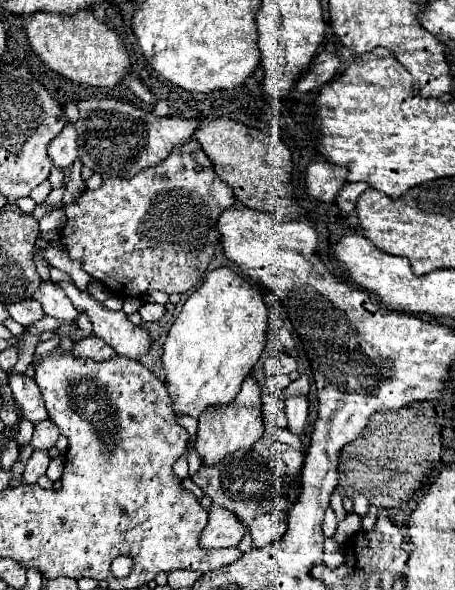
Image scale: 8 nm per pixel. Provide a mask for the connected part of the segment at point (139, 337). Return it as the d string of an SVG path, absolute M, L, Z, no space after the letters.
M60 283L76 309L84 309L94 325L94 335L102 337L122 357L138 359L150 351L152 337L146 329L132 325L122 311L110 311L100 301L92 299L88 291L78 291L74 283Z

